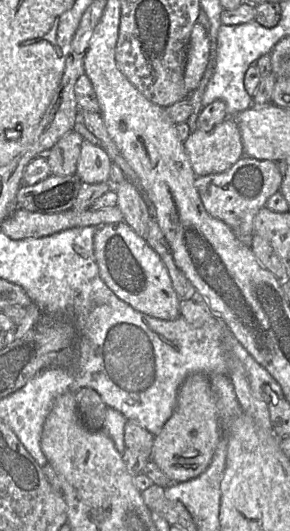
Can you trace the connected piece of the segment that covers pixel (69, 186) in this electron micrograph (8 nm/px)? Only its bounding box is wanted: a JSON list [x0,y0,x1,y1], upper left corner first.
[16,174,82,214]

